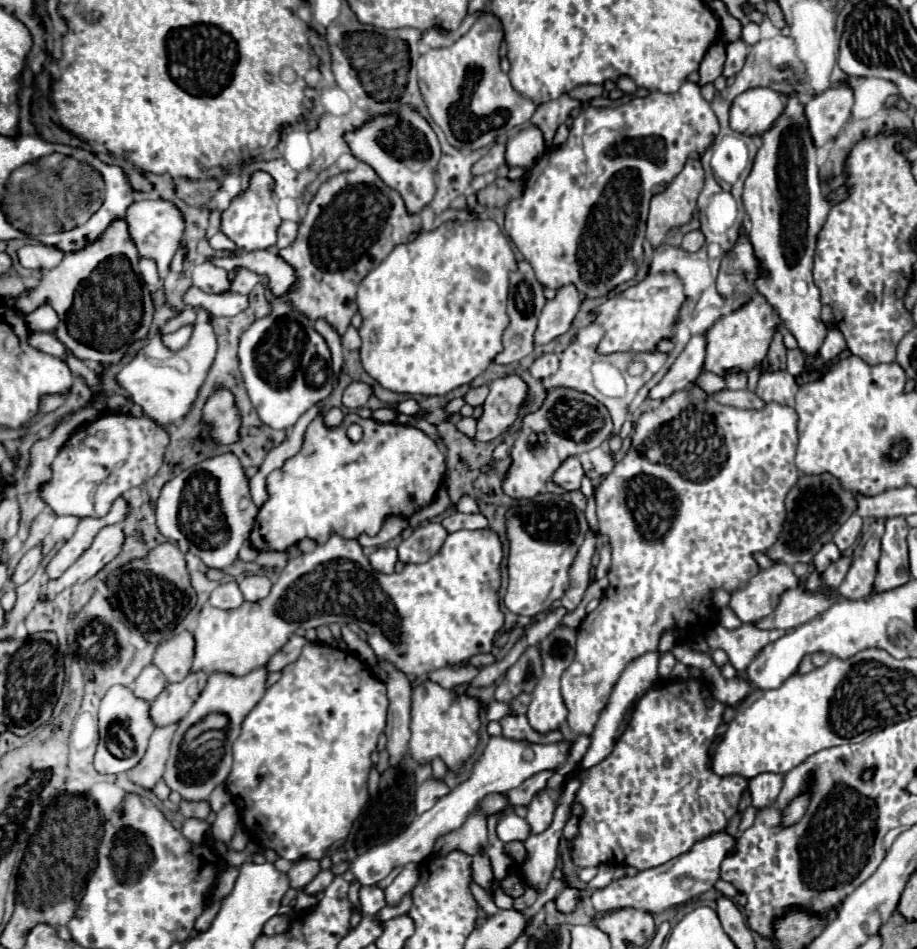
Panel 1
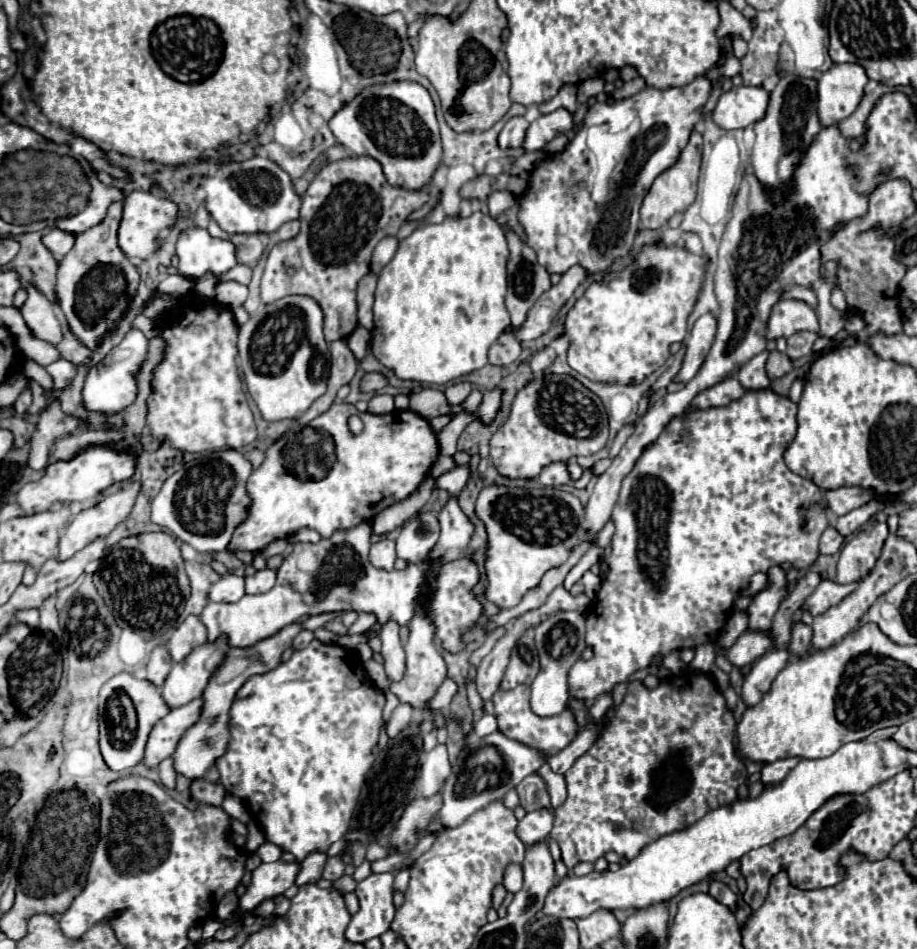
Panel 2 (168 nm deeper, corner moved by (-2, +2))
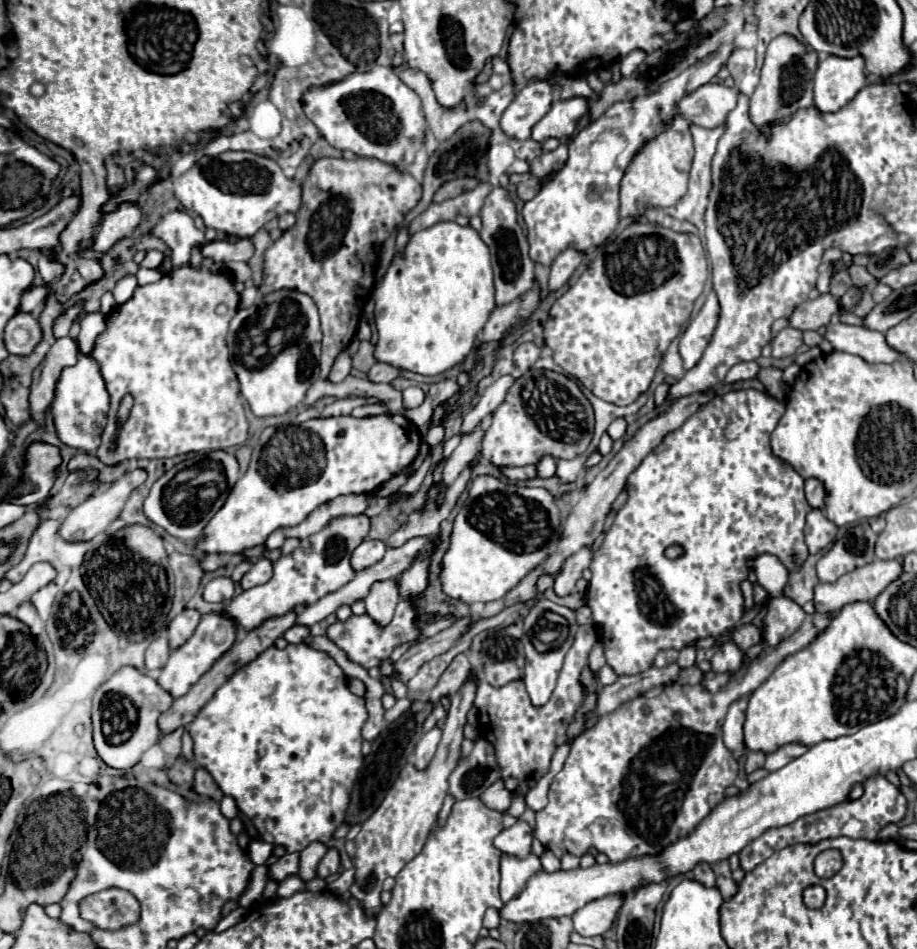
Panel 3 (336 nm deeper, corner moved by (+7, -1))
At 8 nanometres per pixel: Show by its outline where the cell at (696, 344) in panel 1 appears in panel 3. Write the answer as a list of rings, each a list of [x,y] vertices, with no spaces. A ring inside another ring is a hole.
[[[711,293],[703,305],[703,309],[699,311],[699,315],[689,323],[689,327],[685,329],[685,333],[681,335],[679,341],[679,353],[683,357],[685,369],[689,371],[691,367],[697,365],[697,361],[701,359],[709,337],[715,331],[715,323],[719,317],[719,303],[715,299],[715,293]]]

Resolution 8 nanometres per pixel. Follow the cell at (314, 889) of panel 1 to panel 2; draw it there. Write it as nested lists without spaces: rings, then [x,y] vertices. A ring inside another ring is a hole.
[[[340,856],[328,858],[328,862],[326,862],[326,868],[324,868],[324,874],[322,874],[322,878],[326,878],[326,880],[334,882],[334,880],[338,880],[342,874],[344,874],[344,862],[342,862],[342,858],[340,858]]]

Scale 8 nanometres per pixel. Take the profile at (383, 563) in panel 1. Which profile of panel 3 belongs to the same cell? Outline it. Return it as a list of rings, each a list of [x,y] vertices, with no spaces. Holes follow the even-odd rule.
[[[369,539],[363,541],[351,555],[351,567],[355,571],[361,571],[375,565],[385,555],[385,549],[387,545],[383,541],[369,541]]]

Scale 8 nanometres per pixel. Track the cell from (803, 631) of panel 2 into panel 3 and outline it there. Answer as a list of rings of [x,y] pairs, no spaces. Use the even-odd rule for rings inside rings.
[[[787,597],[771,599],[767,605],[767,615],[763,621],[763,639],[767,645],[775,647],[783,639],[791,637],[805,619],[805,611]]]

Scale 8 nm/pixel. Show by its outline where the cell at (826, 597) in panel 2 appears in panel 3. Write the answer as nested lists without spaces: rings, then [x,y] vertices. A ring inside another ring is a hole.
[[[899,559],[891,561],[875,561],[869,565],[863,565],[835,583],[819,583],[815,587],[813,605],[815,611],[827,613],[827,611],[839,611],[841,607],[857,601],[873,601],[887,583],[895,581],[901,575]]]

